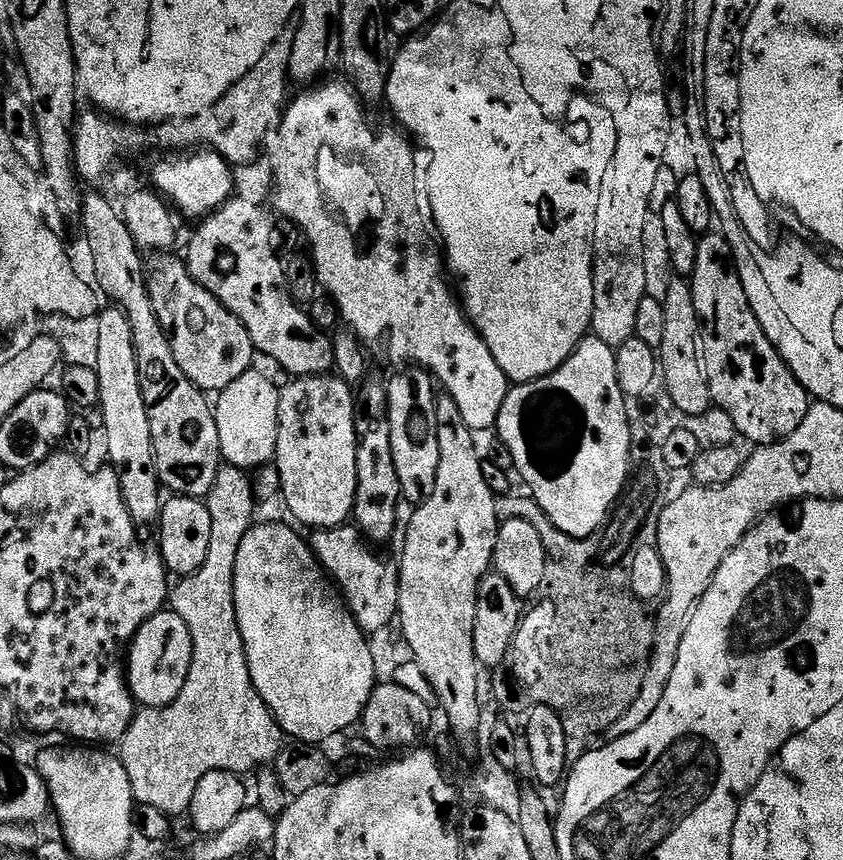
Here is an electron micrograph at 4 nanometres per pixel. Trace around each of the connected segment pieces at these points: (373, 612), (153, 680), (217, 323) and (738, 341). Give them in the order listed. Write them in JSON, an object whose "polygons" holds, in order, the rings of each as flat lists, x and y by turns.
{"polygons":[[[355,526,325,528,313,531,310,536,312,551,315,552,321,568,342,593,349,612,356,619,356,625,365,634,373,634,372,632,382,631,391,620,393,623,397,619,400,611,400,573,395,563,387,564,367,546,369,547,365,537]],[[171,610,155,612,140,627,126,653,126,679,133,701,146,708,165,708,174,702,182,694,182,686,186,686,191,661,192,639,186,622]],[[160,254,156,260,147,265,146,279,148,282,148,297,154,306,154,314,162,326,162,330,168,335,170,350,174,354,174,362,190,378,194,387,199,388,205,394,218,394,234,378,242,378,253,367,252,356,257,355,256,347,252,344,250,334,243,322,236,317,214,294,210,294,203,286,188,273,187,263,180,260,176,254]],[[704,234,698,240,698,258,690,277,694,310,700,319,698,347,700,363,704,366,704,377,710,386,710,394,715,407,725,411,733,419,737,433,752,443,752,446,776,444,784,440,806,418,810,407,808,391,794,378,788,364,776,352,776,348,766,338,736,273,736,262,732,259,732,246,723,234]]]}

